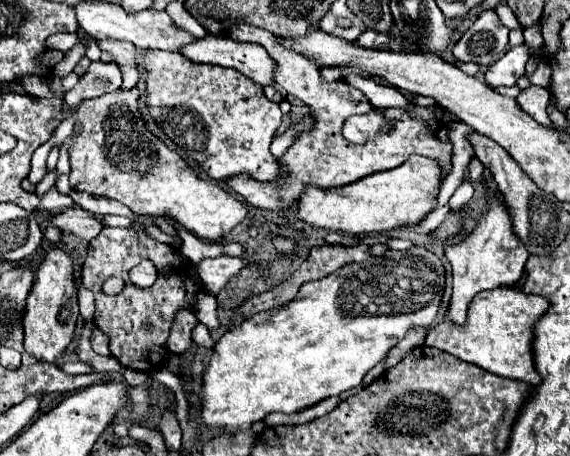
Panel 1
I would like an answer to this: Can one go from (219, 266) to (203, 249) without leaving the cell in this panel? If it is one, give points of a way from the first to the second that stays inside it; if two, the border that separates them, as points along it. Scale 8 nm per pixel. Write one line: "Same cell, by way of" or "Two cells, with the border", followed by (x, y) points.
Two cells, with the border (196, 266), (200, 261), (202, 261), (202, 259), (221, 257), (222, 255), (241, 256)

